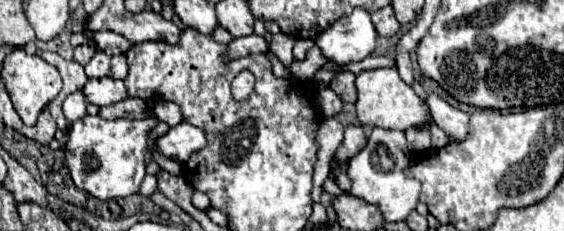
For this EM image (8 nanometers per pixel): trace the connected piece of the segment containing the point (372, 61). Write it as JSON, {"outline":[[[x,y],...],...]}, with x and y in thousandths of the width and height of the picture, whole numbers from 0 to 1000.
{"outline":[[[652,238],[649,255],[635,264],[635,273],[613,273],[613,281],[603,281],[603,299],[613,299],[613,307],[624,307],[624,316],[638,316],[645,299],[663,299],[663,290],[702,290],[702,264],[691,255],[691,247],[667,247],[667,238]]]}

